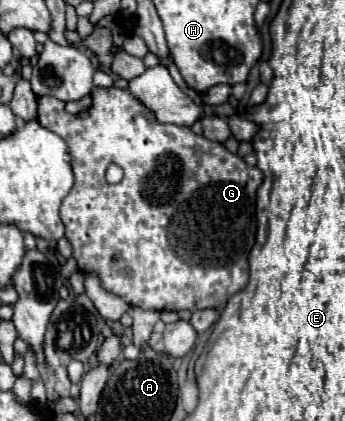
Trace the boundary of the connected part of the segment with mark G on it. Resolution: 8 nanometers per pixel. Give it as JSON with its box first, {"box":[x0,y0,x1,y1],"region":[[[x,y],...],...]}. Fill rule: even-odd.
{"box":[39,87,263,311],"region":[[[93,87],[91,91],[91,107],[85,117],[71,115],[65,111],[65,101],[55,99],[55,97],[41,97],[39,99],[39,123],[63,137],[71,149],[73,157],[73,173],[75,173],[75,185],[69,191],[69,195],[61,203],[61,221],[65,225],[65,237],[73,245],[73,257],[79,263],[81,271],[95,271],[101,277],[101,285],[113,293],[119,295],[125,303],[141,307],[141,309],[155,309],[155,311],[179,311],[179,309],[189,309],[189,311],[199,311],[207,307],[217,307],[223,309],[227,299],[241,291],[247,285],[249,279],[249,265],[247,265],[247,255],[255,243],[255,231],[257,231],[257,221],[255,221],[255,193],[257,187],[263,181],[263,173],[249,165],[243,157],[227,151],[223,143],[219,141],[209,141],[201,135],[195,135],[189,127],[179,127],[179,125],[163,125],[157,123],[153,111],[143,105],[137,97],[133,97],[127,89],[117,89],[117,87]],[[115,163],[123,169],[125,181],[119,181],[117,185],[109,185],[105,181],[105,171],[107,167]]]}

